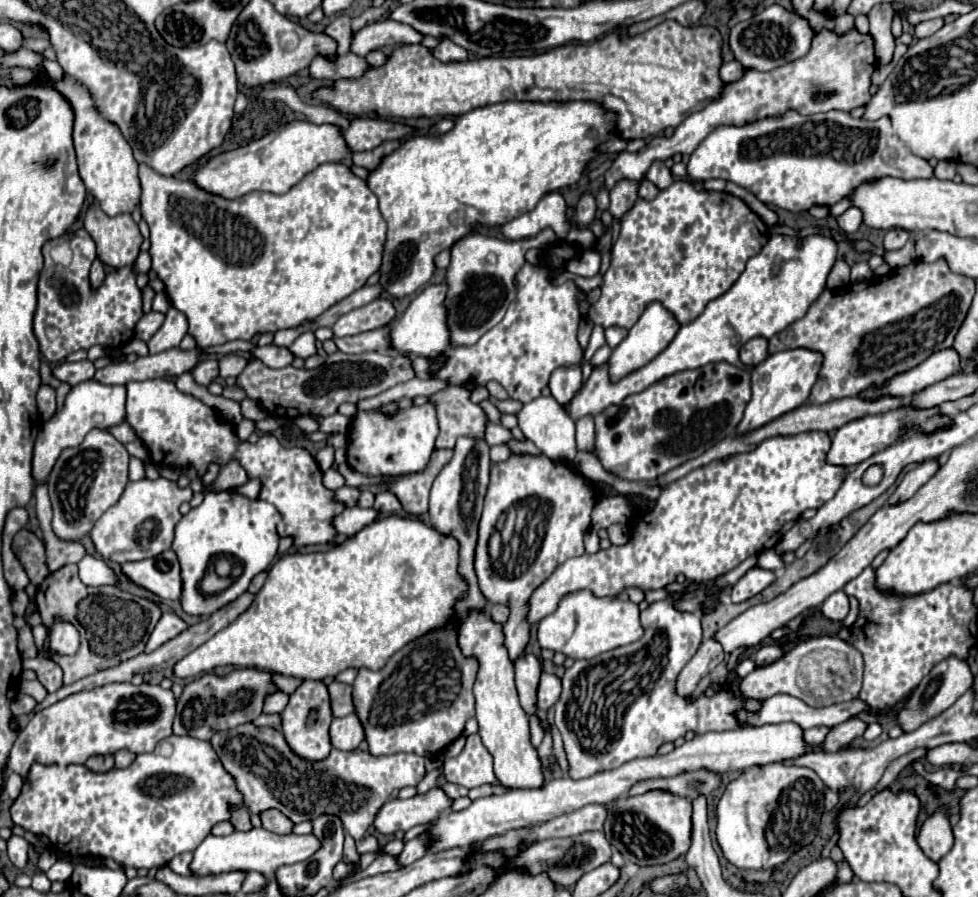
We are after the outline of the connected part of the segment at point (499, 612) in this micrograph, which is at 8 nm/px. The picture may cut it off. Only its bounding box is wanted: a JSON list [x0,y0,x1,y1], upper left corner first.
[487,604,509,624]

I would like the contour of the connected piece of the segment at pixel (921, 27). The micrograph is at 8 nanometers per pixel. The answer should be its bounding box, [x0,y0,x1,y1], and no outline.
[915,18,943,38]

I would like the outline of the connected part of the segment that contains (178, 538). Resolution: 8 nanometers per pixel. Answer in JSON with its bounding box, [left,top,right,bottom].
[171,462,281,616]

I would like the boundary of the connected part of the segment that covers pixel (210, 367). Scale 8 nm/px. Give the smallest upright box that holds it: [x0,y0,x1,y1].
[193,358,219,386]

